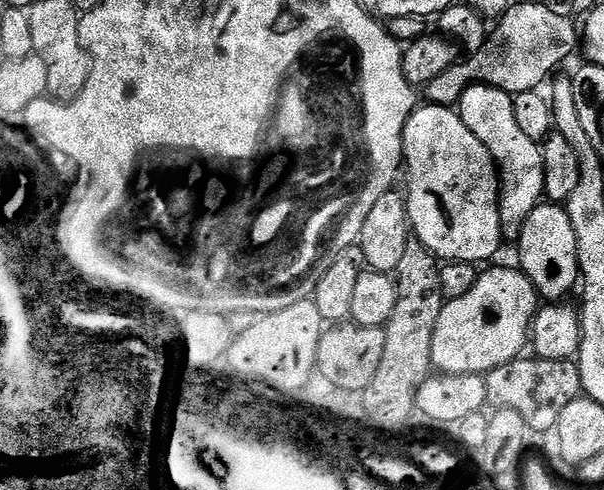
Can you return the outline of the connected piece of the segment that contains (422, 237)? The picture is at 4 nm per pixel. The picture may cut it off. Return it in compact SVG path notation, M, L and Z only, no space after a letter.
M422 104L402 127L407 166L407 204L411 233L445 263L489 261L503 246L499 219L499 174L489 149L467 131L460 112Z

